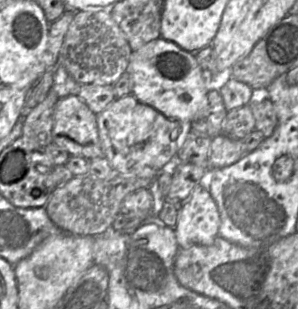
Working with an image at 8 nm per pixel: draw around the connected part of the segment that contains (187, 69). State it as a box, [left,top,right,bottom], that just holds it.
[126,37,208,123]

